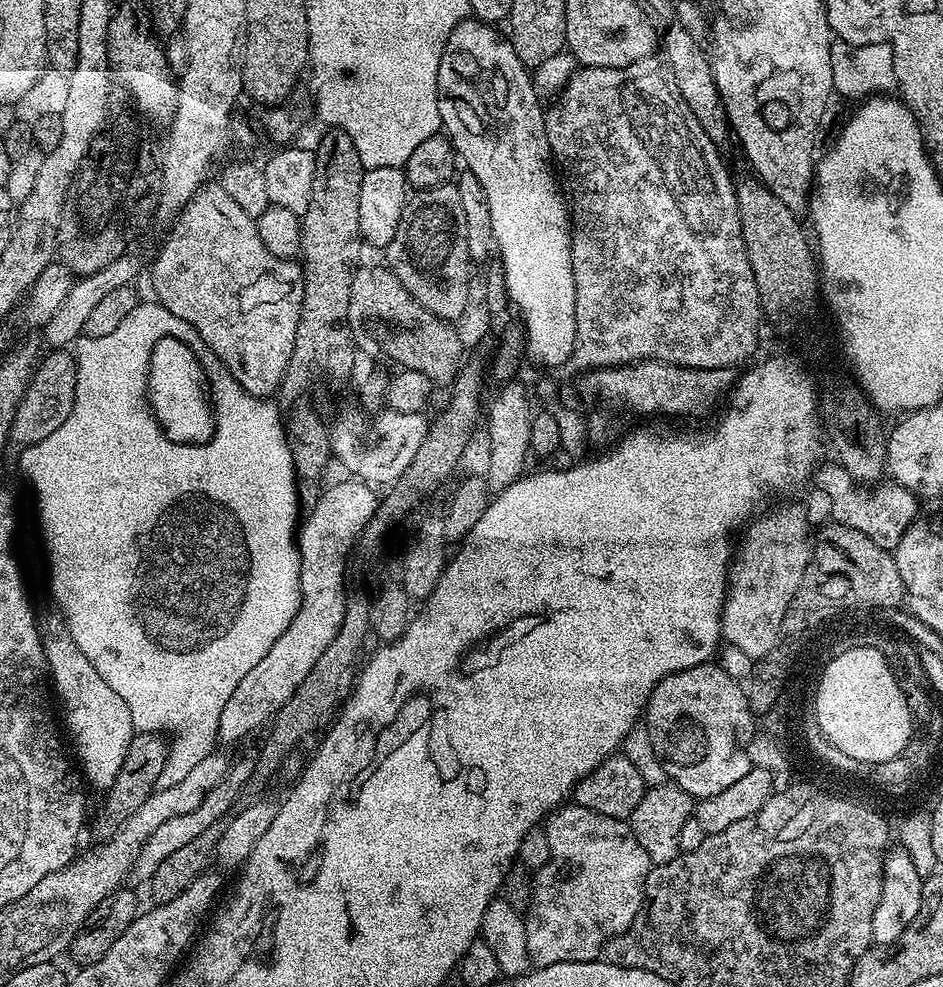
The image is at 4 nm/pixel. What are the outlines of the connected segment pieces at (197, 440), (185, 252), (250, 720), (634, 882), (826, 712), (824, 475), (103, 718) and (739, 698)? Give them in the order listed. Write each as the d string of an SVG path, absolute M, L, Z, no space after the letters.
M163 336L154 342L148 363L148 404L158 426L179 444L207 444L216 435L216 418L204 367L186 342Z
M216 182L205 183L199 191L192 195L192 199L181 209L171 225L170 231L172 233L165 238L164 245L161 246L160 253L157 254L156 261L152 264L152 288L156 291L155 299L164 307L164 311L174 314L174 318L182 318L182 322L190 322L190 326L194 326L194 330L198 330L202 342L206 342L206 346L210 346L210 350L214 350L214 354L218 354L218 358L222 358L222 362L228 367L230 374L234 374L234 378L240 383L242 390L261 398L271 397L273 395L271 392L275 388L277 391L284 383L284 375L294 350L294 338L298 334L298 318L304 297L303 267L296 260L274 258L274 254L270 254L270 250L266 250L266 246L262 246L262 238L258 238L255 219L247 216L230 199L230 194L226 194L226 190L222 190L219 183Z
M343 478L337 484L321 491L311 507L308 521L298 530L300 554L300 605L286 630L266 650L258 663L242 679L237 680L234 694L220 705L220 724L215 735L224 744L236 744L243 736L267 725L280 708L290 702L298 686L305 681L311 667L339 633L346 611L349 593L346 591L346 573L350 553L363 532L364 524L375 514L378 496L362 480Z
M575 802L565 803L546 820L549 838L549 860L535 873L532 897L527 912L523 913L526 926L526 950L532 964L538 968L562 962L586 962L603 953L606 942L622 934L634 922L644 897L644 883L654 866L642 850L628 820L606 818L594 810L586 810Z
M879 647L865 648L862 652L841 654L840 660L832 663L832 669L826 670L824 684L818 692L815 704L817 725L822 734L834 746L848 754L850 758L858 758L861 762L882 763L901 751L914 736L912 711L908 709L906 698L900 689L897 673L892 673L888 660L879 652Z
M839 462L821 463L814 472L814 484L828 495L832 503L831 519L837 524L845 524L862 534L866 534L874 543L889 550L895 549L897 542L906 534L906 530L917 523L921 501L913 492L905 492L902 485L892 482L889 488L865 486L852 477Z
M55 615L48 616L45 620L43 617L42 620L44 656L48 660L50 684L59 707L60 704L64 707L62 724L74 756L76 751L75 759L83 779L89 785L92 783L94 787L106 790L114 782L114 778L118 778L118 770L122 770L126 750L134 735L130 710L126 702L122 702L122 698L118 698L118 694L110 690L110 682L102 678L102 674L94 670L94 666L90 666L84 651L78 650L76 638L70 634L63 615Z
M716 662L699 664L690 670L672 672L662 678L648 699L646 723L650 730L650 742L654 742L654 750L662 762L665 777L693 798L718 794L753 768L748 747L754 731L754 713L748 703L748 693L740 680L736 681Z

